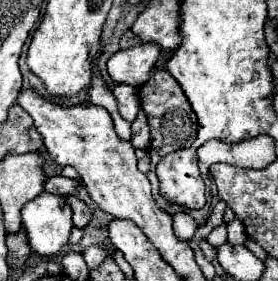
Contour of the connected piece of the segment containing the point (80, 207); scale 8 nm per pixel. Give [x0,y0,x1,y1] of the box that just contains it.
[65,195,93,229]

